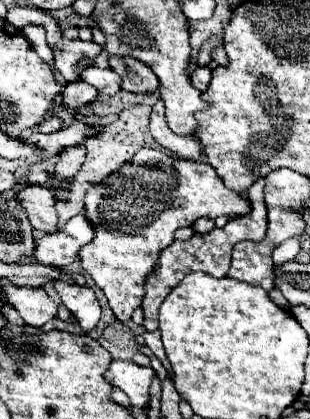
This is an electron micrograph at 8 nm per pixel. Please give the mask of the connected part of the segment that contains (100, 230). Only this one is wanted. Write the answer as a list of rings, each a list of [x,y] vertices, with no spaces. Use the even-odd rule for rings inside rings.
[[[140,149],[132,161],[86,193],[86,217],[94,223],[96,237],[80,249],[82,267],[108,297],[114,315],[126,323],[144,297],[144,277],[156,255],[174,241],[174,231],[190,227],[198,217],[246,215],[250,201],[224,185],[214,167],[204,161],[168,157],[156,149]]]

